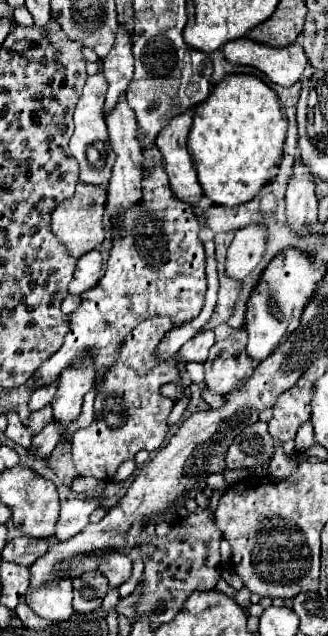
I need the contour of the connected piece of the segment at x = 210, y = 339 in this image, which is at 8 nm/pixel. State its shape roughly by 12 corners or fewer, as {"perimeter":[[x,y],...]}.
{"perimeter":[[214,331],[196,333],[178,357],[204,363],[214,345]]}

